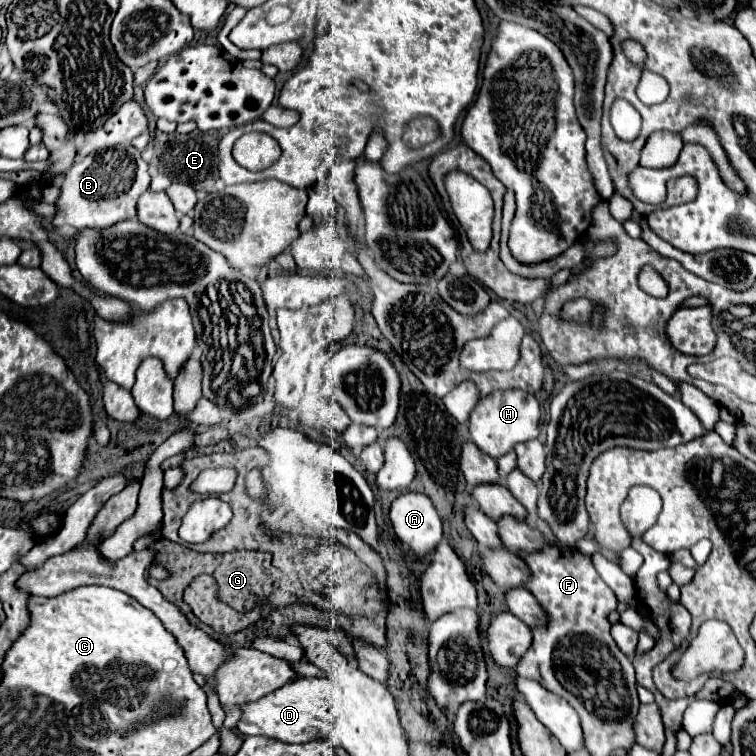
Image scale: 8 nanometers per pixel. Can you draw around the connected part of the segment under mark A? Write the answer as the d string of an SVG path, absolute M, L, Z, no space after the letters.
M403 492L393 500L389 520L397 540L413 552L417 562L427 560L443 538L443 522L425 494Z

